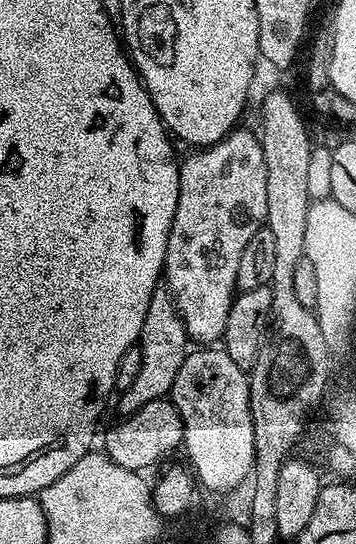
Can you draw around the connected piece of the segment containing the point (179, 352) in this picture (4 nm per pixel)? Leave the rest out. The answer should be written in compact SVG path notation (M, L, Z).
M156 289L150 300L145 322L142 323L138 347L141 348L141 374L137 374L137 378L133 378L130 386L120 395L123 397L119 400L119 408L123 414L136 412L141 410L141 406L149 406L149 402L164 399L177 378L177 370L181 370L181 362L185 362L187 357L189 351L187 328L166 289Z

